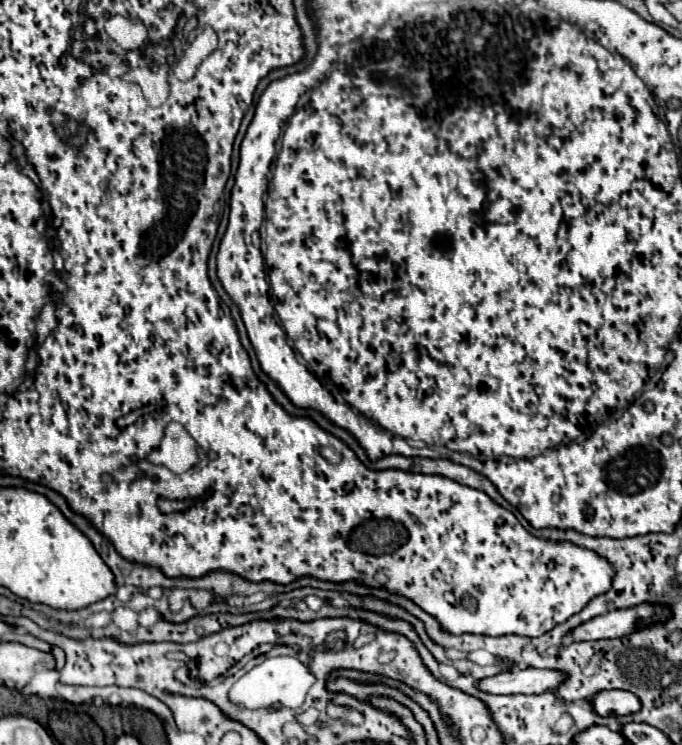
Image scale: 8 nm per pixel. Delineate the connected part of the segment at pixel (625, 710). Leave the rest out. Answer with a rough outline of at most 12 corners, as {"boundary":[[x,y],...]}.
{"boundary":[[618,689],[598,693],[592,705],[602,717],[632,715],[640,699]]}

